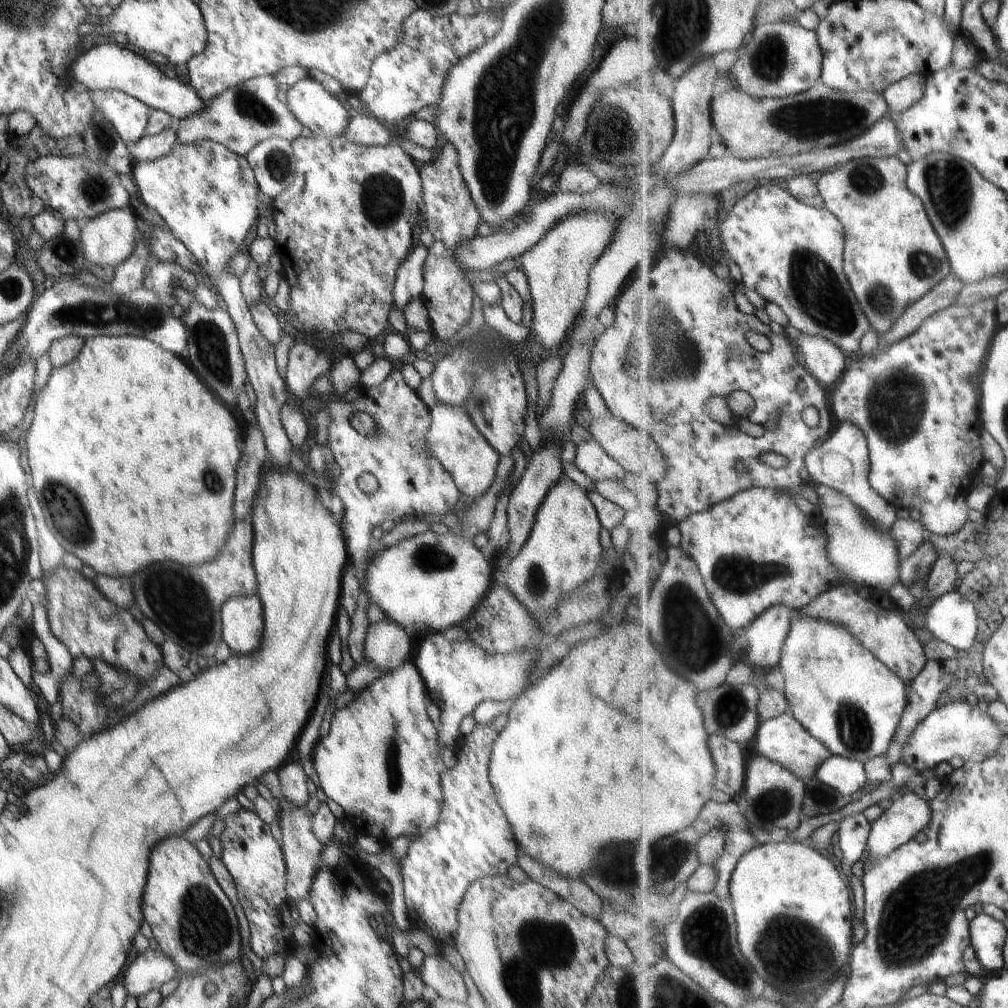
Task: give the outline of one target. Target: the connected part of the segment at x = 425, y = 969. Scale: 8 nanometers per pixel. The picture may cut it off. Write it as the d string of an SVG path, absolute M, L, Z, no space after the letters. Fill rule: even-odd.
M425 955L420 970L416 969L426 986L430 986L439 998L466 1003L468 992L463 978L440 955Z

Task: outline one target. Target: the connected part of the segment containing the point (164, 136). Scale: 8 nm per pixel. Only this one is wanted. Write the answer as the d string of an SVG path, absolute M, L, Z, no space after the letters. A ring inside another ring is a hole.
M168 129L160 133L160 136L146 135L136 141L136 146L130 149L131 157L134 164L153 161L169 152L172 152L172 147L176 144L176 130Z

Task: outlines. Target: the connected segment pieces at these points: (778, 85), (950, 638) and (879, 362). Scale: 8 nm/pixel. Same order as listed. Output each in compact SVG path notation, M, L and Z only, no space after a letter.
M800 23L758 25L738 52L738 60L727 77L734 87L755 97L793 97L812 90L823 78L824 51L819 34Z
M960 590L936 599L927 616L927 625L936 638L961 651L972 651L979 642L981 616L977 604Z
M996 298L984 299L974 306L954 304L948 310L937 312L934 316L927 318L921 327L914 331L904 340L895 342L887 348L887 351L875 357L859 357L857 361L852 359L850 367L843 374L840 385L834 389L833 411L838 420L842 422L853 422L857 424L866 434L869 440L871 451L871 483L872 486L897 508L909 510L920 510L922 522L930 534L936 533L942 536L952 536L962 531L970 522L972 507L968 504L968 495L976 487L976 480L983 474L985 465L985 448L983 447L984 420L982 420L982 404L978 408L978 388L974 384L974 378L982 374L982 358L986 358L986 352L995 340L996 326L999 316L996 316Z

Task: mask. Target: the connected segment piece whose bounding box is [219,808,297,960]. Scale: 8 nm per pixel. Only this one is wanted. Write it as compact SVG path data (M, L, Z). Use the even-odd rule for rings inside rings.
M241 808L238 812L228 816L224 820L224 830L219 836L222 845L222 864L228 869L232 875L237 897L244 909L246 918L250 928L250 948L256 956L264 960L266 958L266 950L270 952L284 952L288 950L288 946L284 942L276 942L276 936L282 936L284 932L292 932L296 921L290 915L291 902L285 891L287 881L287 870L285 860L279 845L279 842L273 837L271 825L264 823L255 812Z

